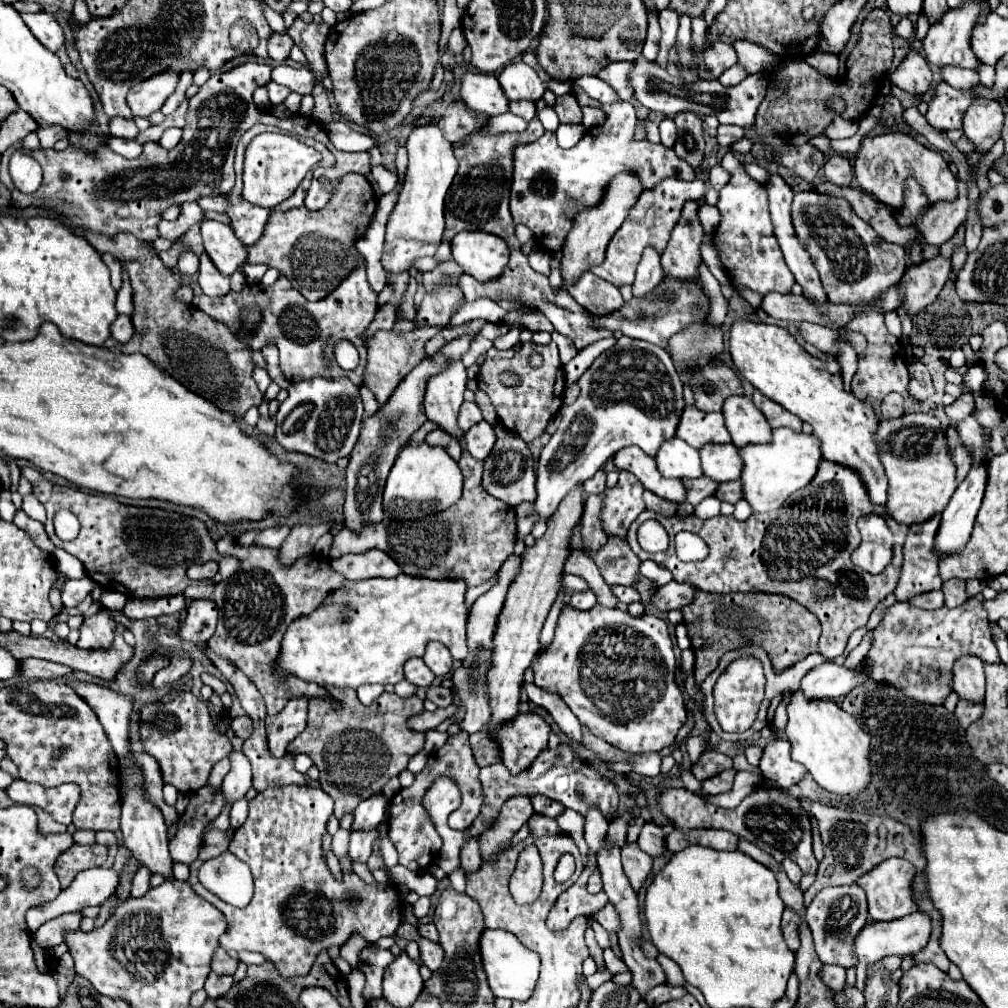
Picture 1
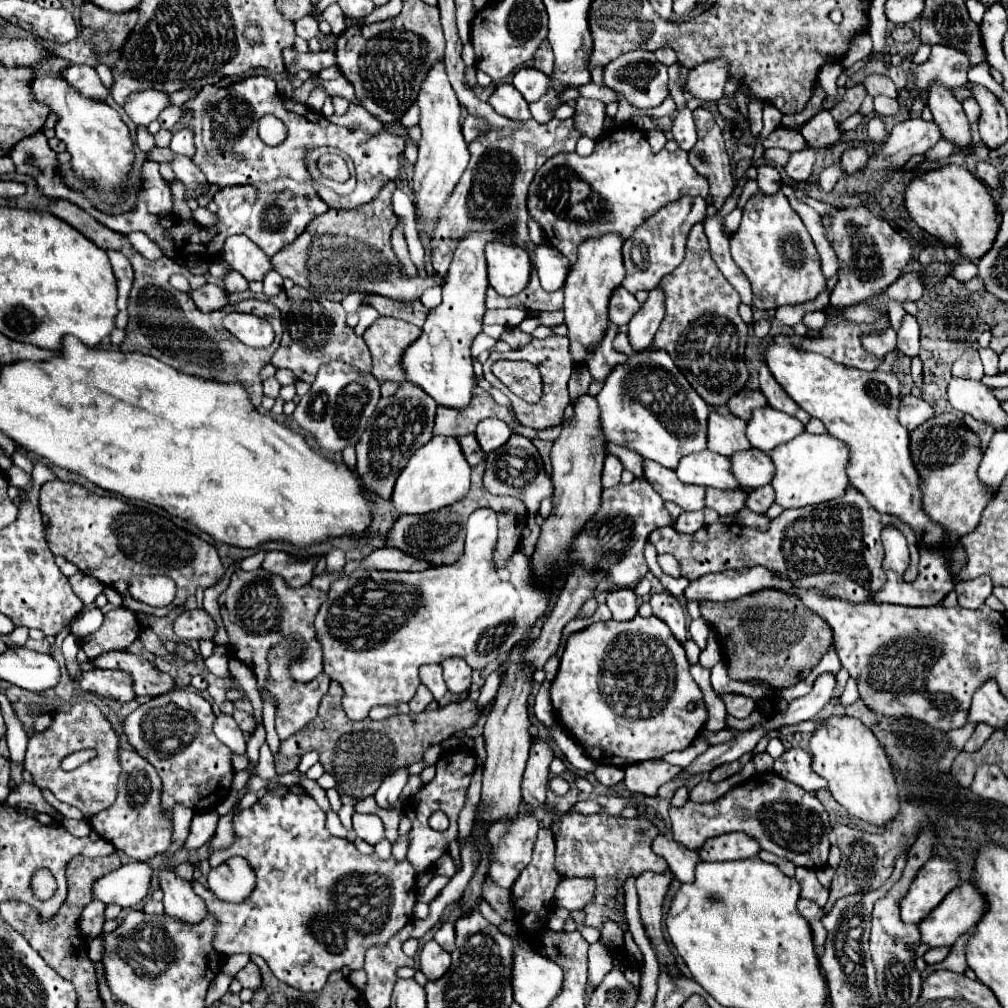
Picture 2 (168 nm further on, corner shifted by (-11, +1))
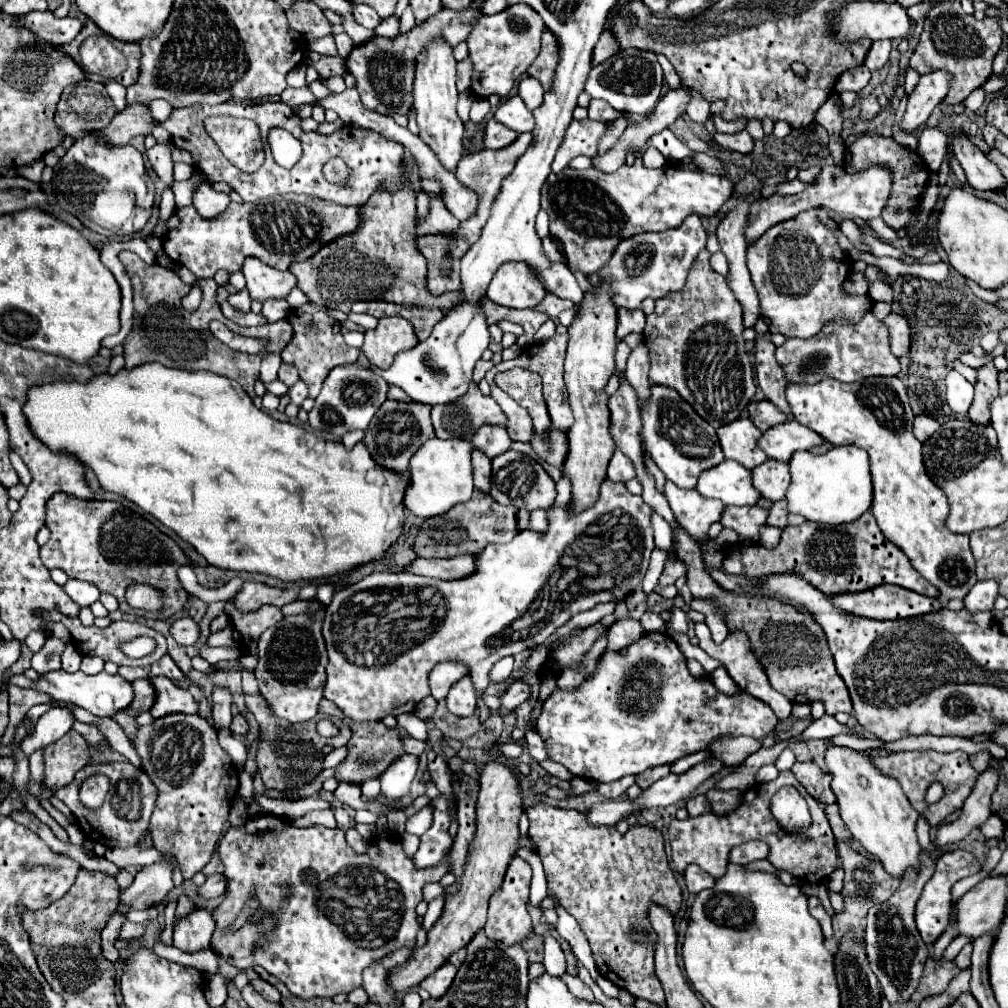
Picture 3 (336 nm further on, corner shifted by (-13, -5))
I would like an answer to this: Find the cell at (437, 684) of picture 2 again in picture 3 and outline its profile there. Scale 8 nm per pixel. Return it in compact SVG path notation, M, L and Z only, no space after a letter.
M440 662L430 672L430 692L436 700L444 700L450 686L468 674L468 668L460 662Z

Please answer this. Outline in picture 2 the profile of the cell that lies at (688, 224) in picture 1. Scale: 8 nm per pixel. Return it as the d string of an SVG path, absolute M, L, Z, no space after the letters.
M696 224L690 230L684 262L672 274L668 274L668 278L664 278L658 284L658 288L664 292L666 314L664 314L664 320L656 332L656 338L650 346L650 350L668 352L672 356L674 364L678 366L678 370L686 376L690 386L700 394L700 398L708 406L714 406L714 408L726 406L734 394L738 394L740 390L746 388L748 378L750 378L750 372L744 362L748 326L744 324L744 320L738 314L738 306L740 306L738 292L728 284L728 280L722 276L722 272L716 268L714 260L710 258L708 240L706 240L702 224Z

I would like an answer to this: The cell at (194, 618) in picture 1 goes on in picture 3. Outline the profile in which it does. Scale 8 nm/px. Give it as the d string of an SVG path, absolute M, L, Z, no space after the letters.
M178 618L172 626L170 626L170 634L172 638L182 644L182 646L194 646L200 638L200 628L192 618Z

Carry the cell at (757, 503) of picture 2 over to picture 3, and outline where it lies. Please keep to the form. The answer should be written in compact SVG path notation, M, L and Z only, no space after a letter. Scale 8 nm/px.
M784 498L778 500L778 502L772 502L772 506L770 506L770 510L768 510L768 520L766 520L766 524L768 524L768 526L784 528L784 526L786 526L786 514L788 514L788 510L786 510L786 500L784 500Z

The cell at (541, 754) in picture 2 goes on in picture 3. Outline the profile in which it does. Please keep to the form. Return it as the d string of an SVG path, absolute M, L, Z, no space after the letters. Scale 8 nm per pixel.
M542 802L528 806L526 814L530 820L528 834L538 846L538 854L542 858L544 872L548 878L548 890L556 894L560 906L566 908L566 912L570 912L578 920L584 936L590 942L600 974L612 980L616 986L628 990L636 998L650 1000L656 1006L666 1006L662 984L654 974L652 956L656 936L648 922L648 906L652 902L658 902L670 908L672 914L676 914L682 904L682 894L668 866L664 852L664 838L660 830L642 824L630 826L626 834L620 834L616 828L594 828L582 812L546 806Z

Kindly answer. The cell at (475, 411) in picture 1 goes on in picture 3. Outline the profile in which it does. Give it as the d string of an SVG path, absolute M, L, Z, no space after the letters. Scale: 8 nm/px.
M472 382L470 390L456 402L432 406L432 424L438 438L472 442L474 432L484 424L506 428L506 414L498 408L494 398L482 396L478 384Z

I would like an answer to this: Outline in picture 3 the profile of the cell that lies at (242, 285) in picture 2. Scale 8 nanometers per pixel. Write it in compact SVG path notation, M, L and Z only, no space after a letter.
M242 288L242 290L234 292L234 294L230 294L228 302L230 302L230 306L232 306L232 308L236 308L236 310L250 312L250 304L252 304L252 300L250 300L250 294L246 292L246 288Z

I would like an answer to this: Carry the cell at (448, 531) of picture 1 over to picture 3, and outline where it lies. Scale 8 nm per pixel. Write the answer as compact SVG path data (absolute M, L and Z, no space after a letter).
M476 488L468 502L456 504L442 516L432 516L424 520L424 524L416 534L416 536L422 536L420 554L426 558L452 558L452 556L468 554L468 538L488 538L488 540L496 540L498 544L506 544L518 534L516 512L518 508L502 506L494 502L490 494Z

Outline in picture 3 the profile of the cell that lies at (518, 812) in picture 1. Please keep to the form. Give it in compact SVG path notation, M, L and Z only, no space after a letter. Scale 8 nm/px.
M514 856L508 872L504 876L502 886L498 888L498 892L490 898L490 908L488 908L488 922L484 926L484 932L490 940L494 942L502 942L502 944L516 944L520 942L526 934L532 932L532 920L530 914L526 910L526 902L528 902L528 890L530 890L530 878L532 878L532 868L526 860L522 860L520 856Z

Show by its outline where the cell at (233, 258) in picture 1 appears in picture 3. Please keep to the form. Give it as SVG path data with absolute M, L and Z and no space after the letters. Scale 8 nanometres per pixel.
M248 256L242 264L242 274L246 276L246 288L252 300L268 300L268 298L286 298L288 292L296 286L296 278L292 272L274 270L262 260Z

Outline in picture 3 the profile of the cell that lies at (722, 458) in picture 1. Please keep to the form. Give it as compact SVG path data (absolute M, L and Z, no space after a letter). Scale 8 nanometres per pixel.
M768 458L758 468L752 468L752 484L758 488L758 492L768 500L780 500L784 498L788 484L790 484L790 472L786 462L776 462Z

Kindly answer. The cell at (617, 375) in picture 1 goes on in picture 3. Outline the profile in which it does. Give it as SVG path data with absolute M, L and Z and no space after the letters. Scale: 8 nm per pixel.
M652 384L650 400L646 400L646 408L640 408L642 428L640 440L644 450L654 460L654 464L664 472L668 480L672 480L680 488L694 488L698 474L706 468L712 468L724 460L720 450L720 442L716 430L702 420L678 392L666 386Z

